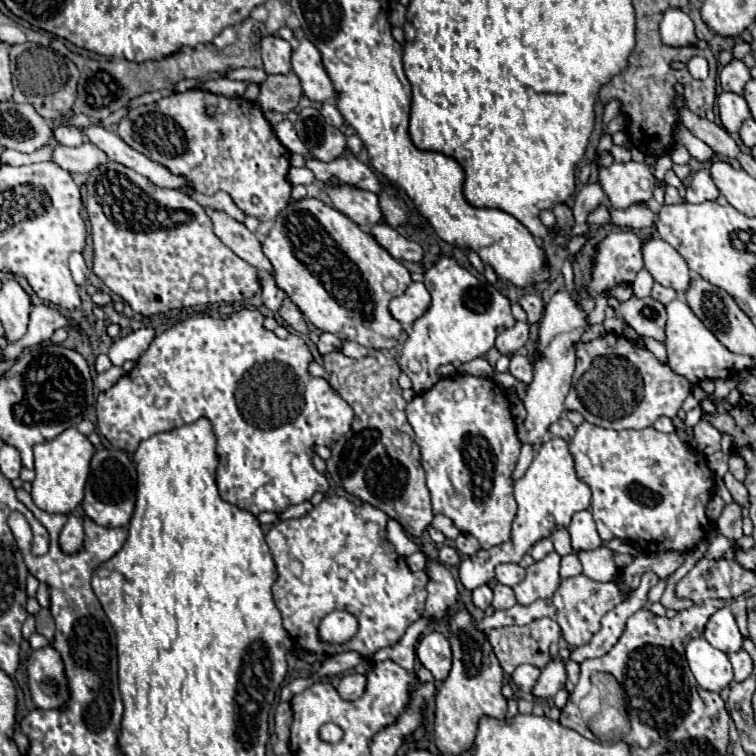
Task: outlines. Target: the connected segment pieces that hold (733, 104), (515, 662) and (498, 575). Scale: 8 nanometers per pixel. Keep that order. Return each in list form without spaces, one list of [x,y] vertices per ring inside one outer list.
[[[721,92],[717,98],[717,104],[719,104],[721,124],[729,134],[735,134],[741,128],[741,124],[751,116],[751,110],[741,94]]]
[[[539,618],[539,620],[533,620],[531,624],[525,624],[525,626],[507,626],[507,628],[497,628],[497,630],[491,630],[487,634],[493,650],[495,650],[495,656],[503,668],[503,672],[511,674],[517,666],[521,664],[531,664],[531,666],[537,666],[537,668],[543,668],[551,656],[549,656],[549,644],[551,642],[557,642],[561,636],[561,628],[555,620],[551,618]]]
[[[499,564],[495,568],[495,580],[499,584],[505,584],[505,586],[511,586],[513,588],[523,578],[525,578],[525,568],[521,568],[519,564]]]

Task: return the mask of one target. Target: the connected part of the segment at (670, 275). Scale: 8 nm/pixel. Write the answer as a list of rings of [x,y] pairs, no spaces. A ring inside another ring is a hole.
[[[649,238],[643,244],[643,262],[645,268],[651,272],[651,276],[655,278],[655,282],[663,286],[671,286],[677,292],[687,290],[691,282],[687,262],[665,240]]]

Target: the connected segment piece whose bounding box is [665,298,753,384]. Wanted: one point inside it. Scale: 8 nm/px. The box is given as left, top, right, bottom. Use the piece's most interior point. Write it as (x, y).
(694, 353)

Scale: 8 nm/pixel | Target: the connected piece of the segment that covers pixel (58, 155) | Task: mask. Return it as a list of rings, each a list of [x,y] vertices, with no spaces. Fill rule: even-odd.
[[[83,142],[77,148],[55,146],[51,160],[69,174],[89,174],[93,168],[101,166],[107,160],[107,156],[91,142]]]

